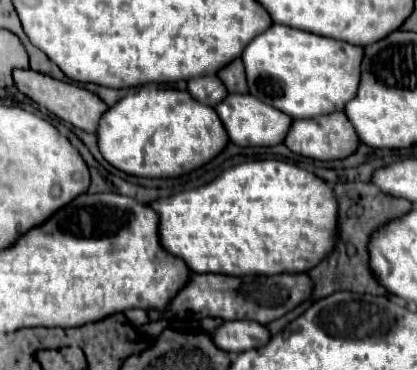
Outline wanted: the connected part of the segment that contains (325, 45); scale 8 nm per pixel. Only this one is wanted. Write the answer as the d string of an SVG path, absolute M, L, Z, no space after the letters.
M274 23L250 41L242 53L242 61L248 75L250 95L294 119L312 119L344 111L346 103L356 97L362 47Z

